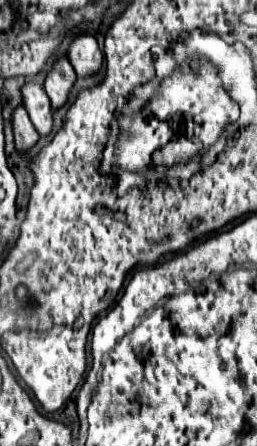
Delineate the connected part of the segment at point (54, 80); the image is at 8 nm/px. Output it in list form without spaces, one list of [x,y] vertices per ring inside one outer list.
[[[67,58],[57,60],[45,80],[45,92],[51,100],[53,110],[59,110],[61,106],[65,106],[75,80],[77,80],[77,74],[75,74],[73,66],[69,64],[69,60]]]

